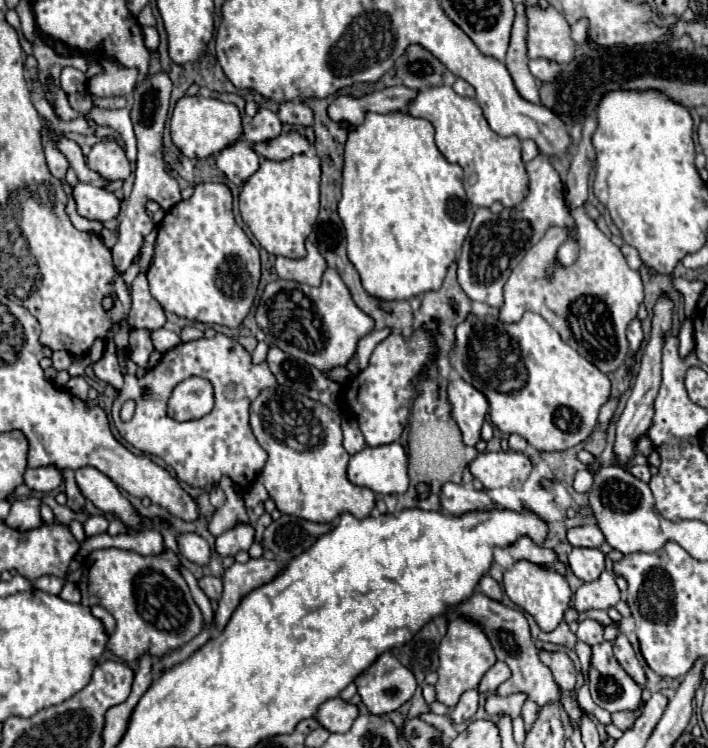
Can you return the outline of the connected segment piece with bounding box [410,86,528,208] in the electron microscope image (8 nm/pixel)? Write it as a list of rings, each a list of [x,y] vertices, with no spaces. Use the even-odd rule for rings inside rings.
[[[450,86],[430,88],[418,92],[410,106],[410,114],[432,122],[436,128],[436,146],[448,162],[462,166],[466,196],[474,206],[488,208],[494,202],[502,202],[506,208],[514,208],[524,200],[528,174],[520,158],[520,140],[516,136],[496,136],[474,98],[462,98]]]

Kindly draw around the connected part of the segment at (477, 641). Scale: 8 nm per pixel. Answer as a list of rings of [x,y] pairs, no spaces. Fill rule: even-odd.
[[[452,620],[448,624],[448,632],[440,642],[438,654],[440,654],[440,666],[438,666],[438,682],[436,682],[436,700],[446,704],[450,710],[458,704],[460,696],[466,690],[478,688],[482,676],[496,662],[488,638],[484,636],[484,632],[480,632],[480,628],[476,628],[476,624],[468,624],[468,620]]]

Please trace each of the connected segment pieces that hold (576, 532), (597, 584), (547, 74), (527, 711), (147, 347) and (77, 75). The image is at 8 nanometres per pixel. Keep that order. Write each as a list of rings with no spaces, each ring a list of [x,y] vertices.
[[[586,522],[582,526],[574,526],[568,530],[568,542],[572,546],[588,546],[588,548],[600,548],[604,542],[604,534],[594,522]]]
[[[604,570],[594,582],[582,584],[576,594],[574,594],[574,604],[572,608],[582,614],[594,608],[602,608],[608,610],[610,606],[616,606],[616,602],[620,600],[620,590],[616,586],[614,574]]]
[[[530,60],[530,72],[542,80],[542,82],[554,82],[558,76],[560,76],[560,64],[556,62],[550,62],[550,60]]]
[[[526,700],[524,706],[522,706],[522,718],[526,722],[526,728],[532,726],[532,720],[536,718],[536,712],[538,712],[538,704],[532,702],[532,700]]]
[[[132,330],[130,332],[130,346],[128,356],[138,368],[146,368],[150,354],[154,352],[152,344],[152,332],[150,330]]]
[[[64,68],[60,76],[60,86],[66,94],[76,94],[86,90],[86,74],[76,68]]]

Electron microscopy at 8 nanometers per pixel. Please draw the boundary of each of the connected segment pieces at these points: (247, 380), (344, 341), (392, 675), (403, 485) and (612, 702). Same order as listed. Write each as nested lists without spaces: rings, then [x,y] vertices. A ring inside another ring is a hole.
[[[216,334],[214,338],[182,342],[164,352],[158,364],[142,378],[126,374],[122,394],[116,396],[112,406],[112,418],[126,442],[146,454],[162,458],[176,472],[178,480],[206,490],[220,484],[220,480],[228,476],[238,486],[238,492],[244,494],[256,482],[258,472],[262,472],[268,460],[268,454],[256,442],[248,420],[248,408],[252,400],[256,400],[256,396],[266,388],[276,388],[276,378],[272,376],[266,360],[254,364],[252,354],[236,340]],[[192,376],[200,376],[212,384],[214,408],[198,420],[178,422],[166,412],[168,398],[176,384]],[[142,386],[146,386],[146,394],[142,392]],[[126,400],[136,402],[136,412],[130,422],[122,422],[120,418],[120,408]]]
[[[328,268],[322,276],[322,286],[312,288],[298,282],[276,280],[264,288],[262,302],[256,310],[256,322],[266,332],[272,346],[282,352],[330,372],[338,366],[346,366],[356,354],[360,338],[374,330],[372,316],[364,314],[340,274]]]
[[[384,652],[376,662],[356,676],[358,694],[372,714],[388,714],[398,710],[416,690],[416,680],[396,656]]]
[[[400,442],[364,446],[350,456],[348,480],[376,494],[404,494],[408,490],[406,450]]]
[[[604,642],[592,646],[590,688],[596,706],[608,712],[636,710],[642,698],[642,688],[636,684],[612,654],[612,644]]]

